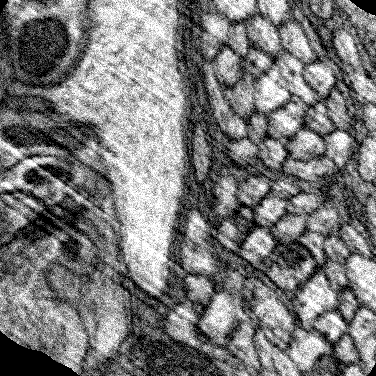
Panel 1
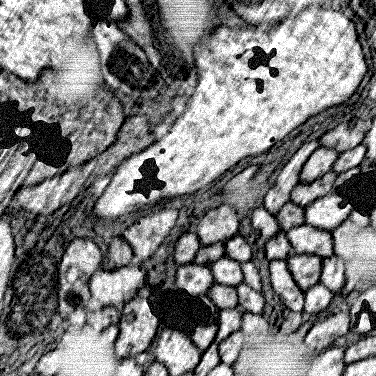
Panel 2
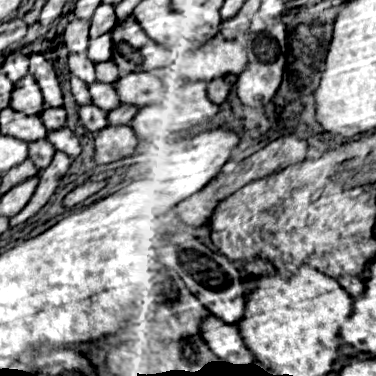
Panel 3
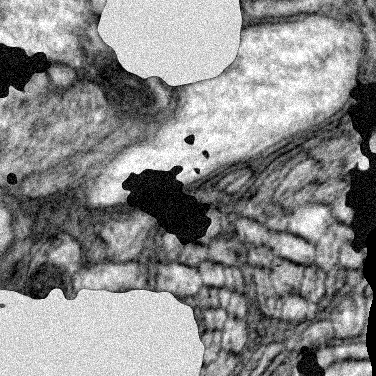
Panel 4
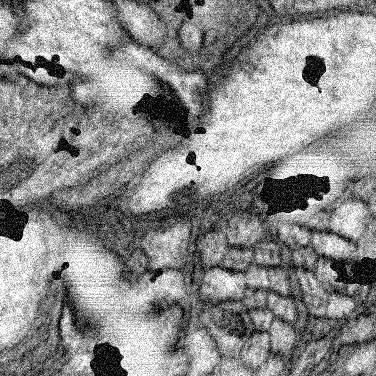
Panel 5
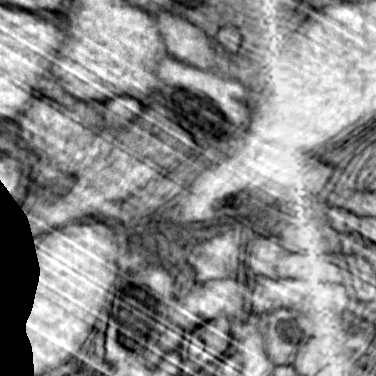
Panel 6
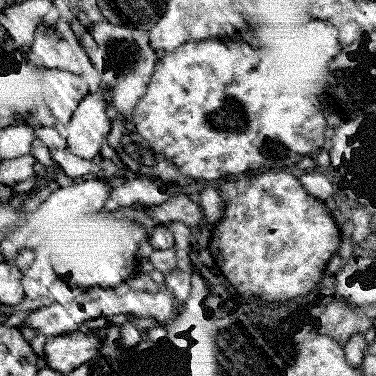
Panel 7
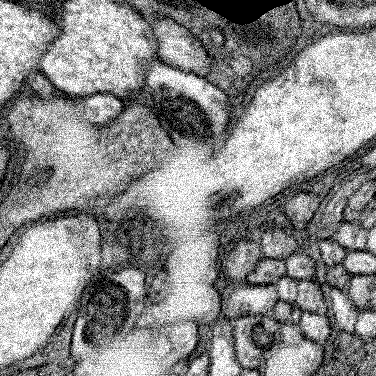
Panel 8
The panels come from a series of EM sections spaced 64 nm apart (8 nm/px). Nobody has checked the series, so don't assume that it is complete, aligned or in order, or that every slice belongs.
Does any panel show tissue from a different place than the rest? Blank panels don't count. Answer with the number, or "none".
7

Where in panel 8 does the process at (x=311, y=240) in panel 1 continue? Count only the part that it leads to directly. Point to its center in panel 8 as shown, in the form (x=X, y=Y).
(x=293, y=335)

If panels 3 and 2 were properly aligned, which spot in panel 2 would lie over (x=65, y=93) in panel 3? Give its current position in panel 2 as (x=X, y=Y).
(x=275, y=276)

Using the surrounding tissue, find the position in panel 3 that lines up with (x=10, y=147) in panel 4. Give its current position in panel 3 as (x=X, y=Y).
(x=304, y=187)

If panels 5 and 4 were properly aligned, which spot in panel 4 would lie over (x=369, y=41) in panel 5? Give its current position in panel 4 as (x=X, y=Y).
(x=348, y=48)

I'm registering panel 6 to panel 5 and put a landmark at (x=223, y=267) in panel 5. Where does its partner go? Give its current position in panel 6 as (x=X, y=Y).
(x=267, y=274)

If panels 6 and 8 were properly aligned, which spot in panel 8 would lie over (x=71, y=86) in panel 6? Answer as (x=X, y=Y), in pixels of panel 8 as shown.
(x=52, y=78)

